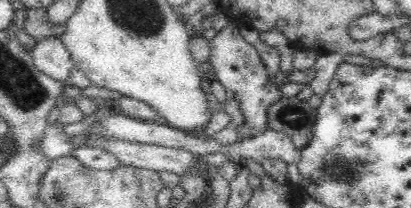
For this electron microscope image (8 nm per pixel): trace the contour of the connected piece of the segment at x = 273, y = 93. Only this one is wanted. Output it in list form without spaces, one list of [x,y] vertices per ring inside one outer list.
[[[226,25],[221,31],[210,34],[209,46],[211,54],[208,62],[218,81],[225,89],[234,93],[234,98],[240,101],[241,111],[244,113],[246,124],[256,129],[257,133],[269,130],[267,126],[267,107],[275,103],[281,93],[279,85],[283,85],[283,80],[278,83],[271,83],[265,74],[265,67],[257,55],[254,47],[248,45],[239,34],[239,27]]]

